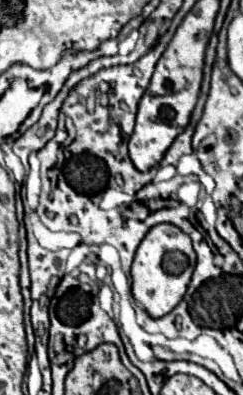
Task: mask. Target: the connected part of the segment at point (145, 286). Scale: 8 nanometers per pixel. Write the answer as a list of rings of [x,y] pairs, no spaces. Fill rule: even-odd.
[[[169,223],[155,225],[141,241],[135,253],[135,261],[131,265],[131,281],[133,281],[131,287],[133,287],[135,301],[153,319],[169,315],[183,299],[193,269],[195,269],[195,251],[191,247],[191,239],[181,229]]]

